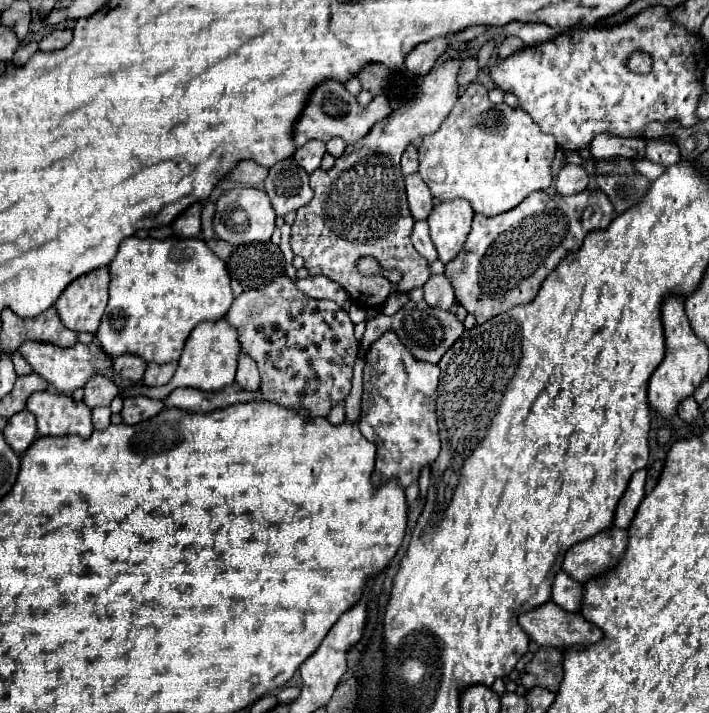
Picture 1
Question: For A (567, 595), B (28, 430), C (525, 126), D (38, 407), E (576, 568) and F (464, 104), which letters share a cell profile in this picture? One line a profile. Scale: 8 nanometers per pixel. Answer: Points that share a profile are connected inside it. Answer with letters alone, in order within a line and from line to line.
A
B
C F
D
E

